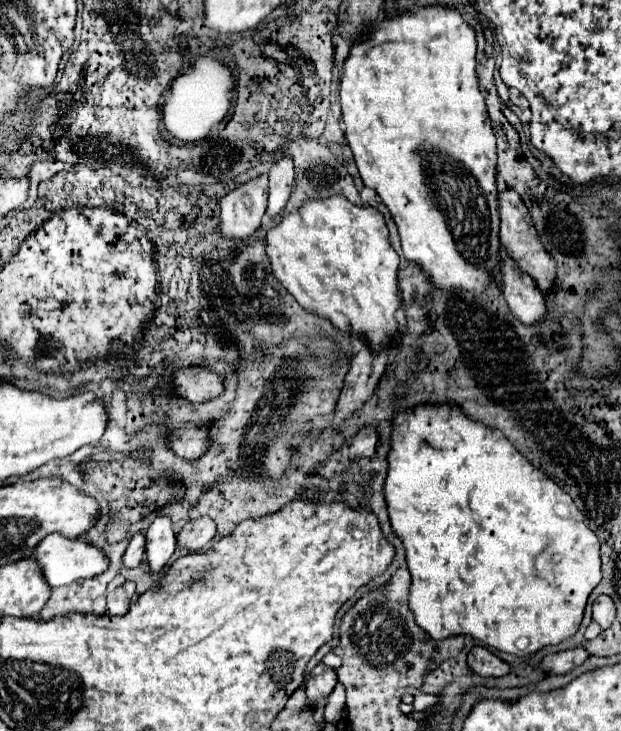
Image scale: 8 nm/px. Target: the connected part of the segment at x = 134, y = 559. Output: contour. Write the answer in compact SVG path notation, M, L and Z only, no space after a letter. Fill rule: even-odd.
M136 532L128 544L128 550L124 554L124 564L128 568L134 568L142 562L144 558L144 552L146 552L146 534L144 532Z

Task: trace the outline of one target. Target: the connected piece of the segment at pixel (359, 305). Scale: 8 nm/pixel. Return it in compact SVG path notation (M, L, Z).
M332 196L326 200L306 200L300 208L284 216L278 226L268 230L266 252L276 280L282 280L282 286L306 310L330 318L344 332L354 330L362 336L368 336L372 344L388 344L388 340L392 340L398 334L398 322L394 318L394 312L400 308L400 298L396 294L396 274L400 258L390 246L388 228L384 224L382 214L376 208L356 206L344 196Z

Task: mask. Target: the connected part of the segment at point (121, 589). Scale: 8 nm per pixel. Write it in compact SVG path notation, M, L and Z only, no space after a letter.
M126 580L122 586L118 586L106 594L106 614L124 616L128 612L128 606L134 596L136 596L136 582Z

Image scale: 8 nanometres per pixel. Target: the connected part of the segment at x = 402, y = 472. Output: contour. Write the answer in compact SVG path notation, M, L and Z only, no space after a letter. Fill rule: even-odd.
M420 406L406 414L396 414L392 430L392 450L388 456L388 476L384 484L384 496L388 502L388 514L394 532L400 536L406 548L406 564L412 572L412 590L408 608L414 620L432 640L444 640L458 634L468 634L494 650L525 657L550 644L558 644L576 634L586 600L602 578L600 572L600 542L596 534L584 526L584 514L576 508L574 500L542 470L534 468L498 430L490 430L480 422L470 420L460 408L432 408Z

